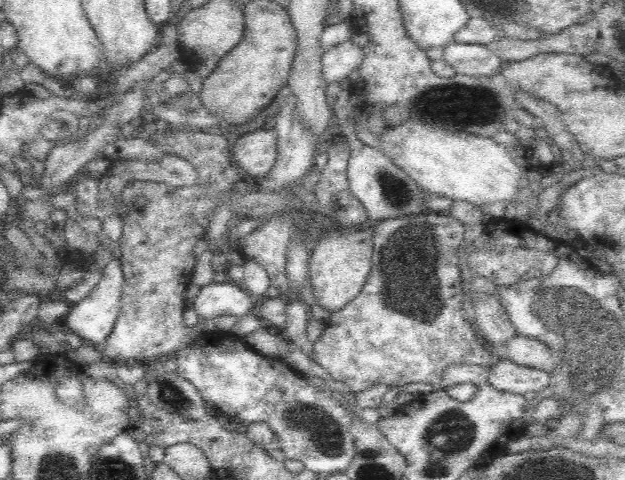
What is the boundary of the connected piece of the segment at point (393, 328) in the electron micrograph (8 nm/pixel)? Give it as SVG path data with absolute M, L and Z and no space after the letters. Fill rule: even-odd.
M423 213L423 215L411 214L411 217L398 217L386 219L373 225L373 259L371 273L365 282L363 291L359 293L353 301L344 305L339 311L332 313L325 321L325 331L315 341L313 354L315 362L324 367L333 381L341 381L350 387L353 393L365 391L365 389L375 385L375 383L385 383L391 387L401 387L407 383L429 383L434 390L443 390L443 373L449 365L467 363L469 365L479 365L489 367L496 358L496 351L491 351L479 343L479 335L474 331L474 326L465 319L465 309L463 309L464 289L461 284L461 274L458 266L458 247L463 243L463 224L451 215L439 215L439 213Z

